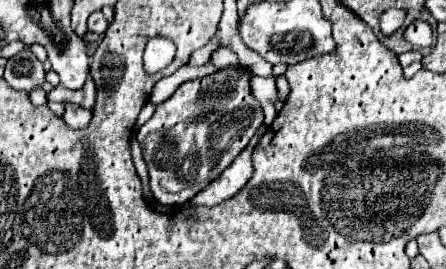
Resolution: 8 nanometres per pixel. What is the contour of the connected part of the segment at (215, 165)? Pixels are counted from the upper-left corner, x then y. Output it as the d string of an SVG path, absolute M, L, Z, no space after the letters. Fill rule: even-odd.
M228 65L216 71L214 75L186 81L174 91L170 99L160 103L152 119L148 119L146 125L138 129L136 139L142 147L142 153L144 153L144 141L146 141L146 165L150 173L150 189L156 201L160 201L162 205L180 205L192 199L202 187L214 181L248 145L256 129L264 123L262 107L250 89L250 77L254 75L250 73L248 67Z

